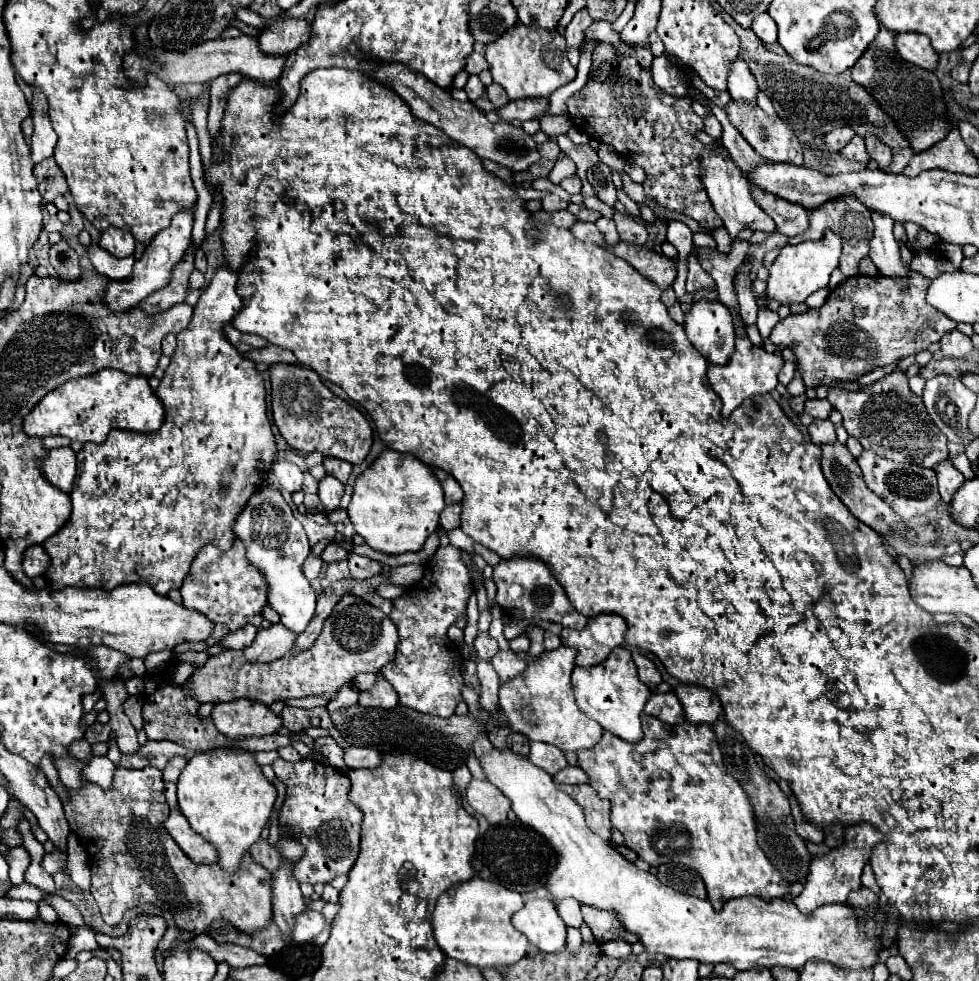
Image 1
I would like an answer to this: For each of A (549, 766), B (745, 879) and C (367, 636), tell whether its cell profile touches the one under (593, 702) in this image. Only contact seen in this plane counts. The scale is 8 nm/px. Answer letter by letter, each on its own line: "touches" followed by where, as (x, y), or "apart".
A: apart
B: touches (623, 738)
C: apart

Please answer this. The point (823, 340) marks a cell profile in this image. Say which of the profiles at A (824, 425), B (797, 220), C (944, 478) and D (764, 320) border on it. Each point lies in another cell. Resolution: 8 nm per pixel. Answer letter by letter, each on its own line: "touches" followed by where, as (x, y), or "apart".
A: apart
B: apart
C: apart
D: touches (773, 328)

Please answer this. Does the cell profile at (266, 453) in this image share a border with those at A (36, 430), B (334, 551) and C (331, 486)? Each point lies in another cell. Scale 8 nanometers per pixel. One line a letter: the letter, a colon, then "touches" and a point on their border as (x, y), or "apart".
A: touches (133, 431)
B: apart
C: apart

